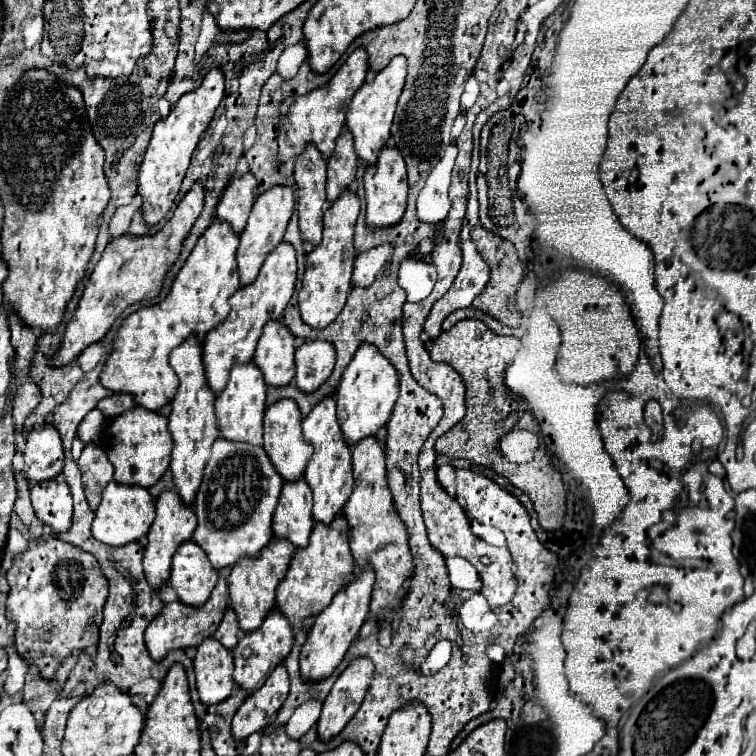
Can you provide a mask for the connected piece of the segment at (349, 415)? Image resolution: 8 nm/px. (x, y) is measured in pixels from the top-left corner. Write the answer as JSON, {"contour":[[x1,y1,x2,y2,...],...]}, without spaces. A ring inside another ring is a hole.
{"contour":[[369,344,359,346,351,364,345,368,341,384,335,394,337,404,337,422,345,436,347,446,355,446,361,438,377,436,377,432,387,424,395,400,399,394,399,378,393,364,383,358,383,354]]}

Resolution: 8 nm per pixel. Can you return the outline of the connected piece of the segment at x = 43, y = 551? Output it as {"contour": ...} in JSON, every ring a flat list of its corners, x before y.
{"contour":[[55,536,31,540,27,550,15,556,7,572,11,586,7,618,17,624,15,648,23,660,37,666,43,678,53,678,59,664,71,654,97,654,99,626,107,600,107,578,97,560]]}

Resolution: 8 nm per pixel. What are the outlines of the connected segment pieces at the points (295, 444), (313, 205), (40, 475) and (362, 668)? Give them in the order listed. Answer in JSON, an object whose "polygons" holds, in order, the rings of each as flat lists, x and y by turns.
{"polygons":[[[279,400,271,406,267,406,265,420,263,420,263,438,265,438,263,448,265,448,271,464,279,472,279,476,285,482,295,482,295,480,303,478,303,470,305,470,307,460,311,458,313,448,303,440,301,412,299,412,299,408,295,406,293,400]],[[309,144,295,162,297,184,297,214,301,240,317,246,323,230,323,206,325,206,325,160,319,150]],[[51,422,31,430,23,456,23,474,31,484,57,478,57,474,63,470,63,444,59,432,55,430,55,426,51,426]],[[359,658,343,670,343,674,333,684,327,700,323,702,323,710,317,722,317,736,321,742,329,742,337,736,345,724,359,710,369,682,373,678,373,664,369,658]]]}

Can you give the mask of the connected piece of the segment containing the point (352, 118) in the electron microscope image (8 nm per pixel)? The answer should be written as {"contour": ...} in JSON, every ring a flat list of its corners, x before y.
{"contour":[[395,56,387,68,383,68,375,80,371,84,363,84,351,104,347,106,347,118,345,118,345,128,353,134,355,140,355,152,361,158,363,164,371,166,375,164,375,158,379,154,379,150,387,144,389,140,389,128,393,122,393,114,395,114,395,106,397,106,397,98,403,90,405,84,405,76,407,76,407,62,401,56]]}

